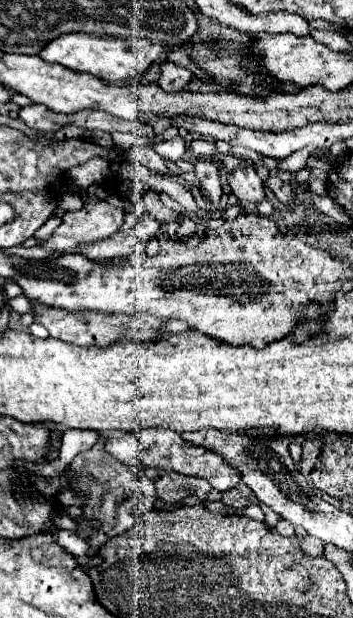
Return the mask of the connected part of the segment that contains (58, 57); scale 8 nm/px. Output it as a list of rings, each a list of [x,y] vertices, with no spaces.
[[[70,33],[54,39],[54,43],[48,43],[40,51],[40,57],[48,63],[58,63],[66,69],[74,69],[78,73],[90,73],[102,81],[114,83],[142,77],[152,63],[164,61],[166,55],[174,49],[176,49],[174,45],[154,43],[152,39],[118,39],[94,33]]]

